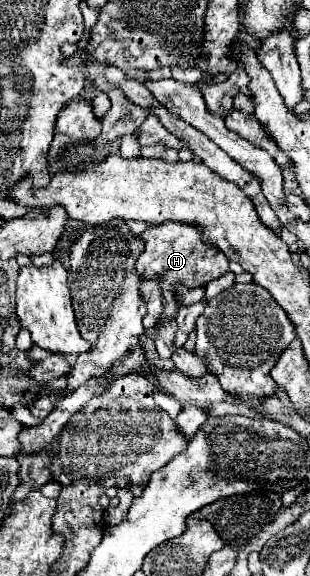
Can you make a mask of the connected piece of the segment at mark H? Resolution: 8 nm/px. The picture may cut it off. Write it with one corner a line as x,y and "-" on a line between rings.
163,222
161,226
155,226
151,230
143,232
145,240
145,250
143,250
143,262
137,262
137,272
143,274
145,278
161,276
163,278
163,326
159,328
159,334
155,338
155,346
161,358
171,358
173,346
175,346
175,294
173,294
173,284
183,282
185,286
199,286
209,280
215,280
223,276
229,270
229,260
221,254
221,250
213,250
213,246
205,246
201,242
201,230
197,226
185,226
185,222

